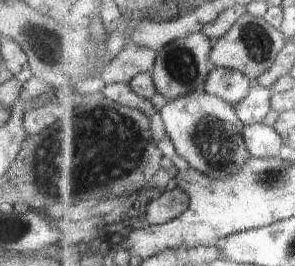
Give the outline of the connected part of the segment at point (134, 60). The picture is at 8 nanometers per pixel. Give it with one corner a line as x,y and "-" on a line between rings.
134,41
119,53
113,64
106,67
105,77
111,82
132,82
141,73
151,73
156,68
158,52

